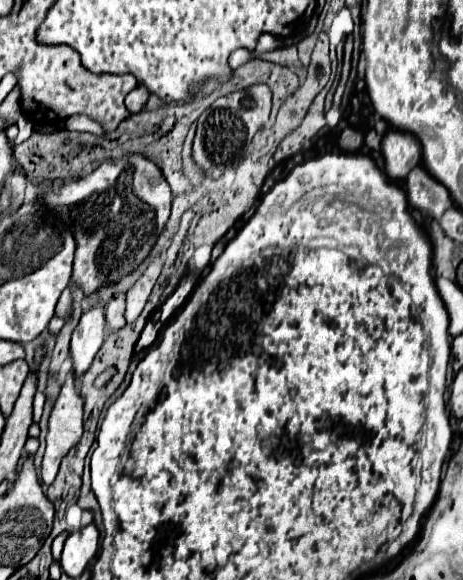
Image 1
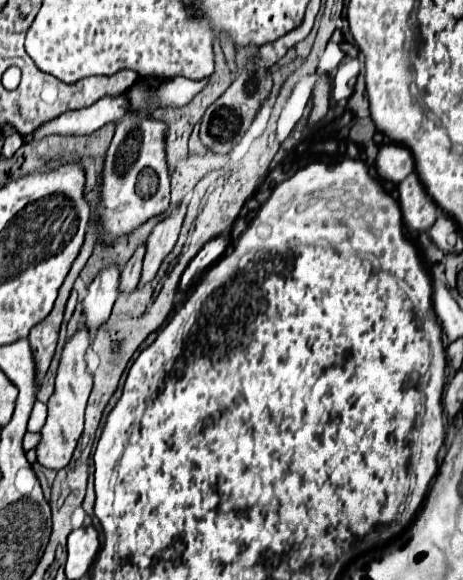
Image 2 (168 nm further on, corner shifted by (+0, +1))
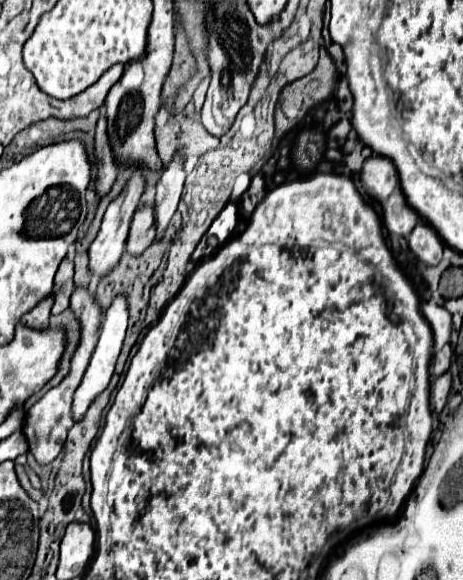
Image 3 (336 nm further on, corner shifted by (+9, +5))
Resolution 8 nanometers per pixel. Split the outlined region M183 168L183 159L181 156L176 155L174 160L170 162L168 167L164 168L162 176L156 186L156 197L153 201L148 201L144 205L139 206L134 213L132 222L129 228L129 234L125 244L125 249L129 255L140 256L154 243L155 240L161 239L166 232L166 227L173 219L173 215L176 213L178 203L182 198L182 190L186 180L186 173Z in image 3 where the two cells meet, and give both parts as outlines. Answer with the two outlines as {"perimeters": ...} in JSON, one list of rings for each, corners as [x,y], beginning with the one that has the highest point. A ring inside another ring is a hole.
{"perimeters":[[[[176,155],[168,167],[164,168],[157,183],[157,195],[153,198],[155,231],[157,233],[155,240],[161,239],[161,236],[165,234],[166,227],[176,213],[186,180],[186,173],[184,172],[183,159]]],[[[148,201],[134,213],[125,249],[129,255],[140,256],[154,243],[156,235],[153,201]]]]}

